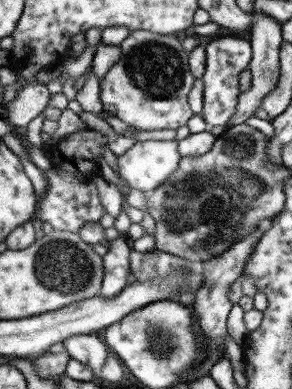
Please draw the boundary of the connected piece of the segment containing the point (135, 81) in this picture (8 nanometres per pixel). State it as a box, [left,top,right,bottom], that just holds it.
[99,30,194,130]

